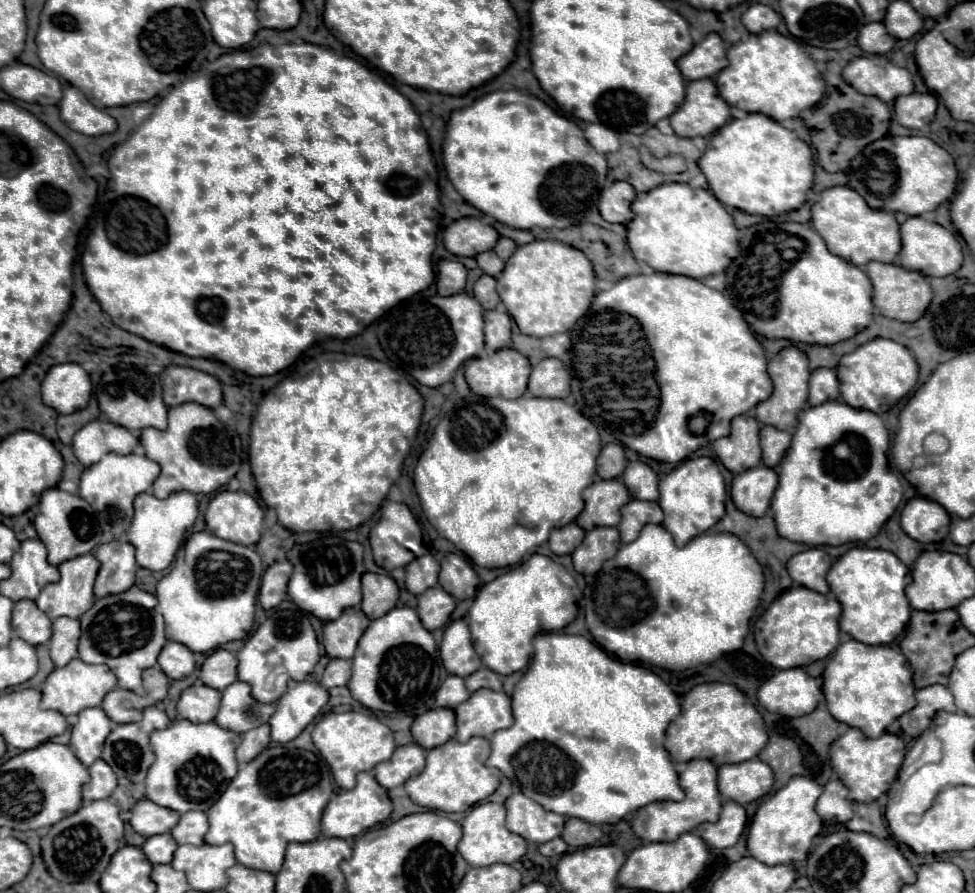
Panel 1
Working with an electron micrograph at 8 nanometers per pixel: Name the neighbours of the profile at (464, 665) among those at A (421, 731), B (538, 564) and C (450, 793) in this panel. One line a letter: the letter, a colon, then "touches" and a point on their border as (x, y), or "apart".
A: apart
B: touches (472, 642)
C: apart

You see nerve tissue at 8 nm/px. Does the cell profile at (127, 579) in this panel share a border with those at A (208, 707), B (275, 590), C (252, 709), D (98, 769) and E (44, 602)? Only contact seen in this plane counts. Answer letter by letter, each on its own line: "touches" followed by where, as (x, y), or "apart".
A: apart
B: apart
C: apart
D: apart
E: touches (97, 573)

